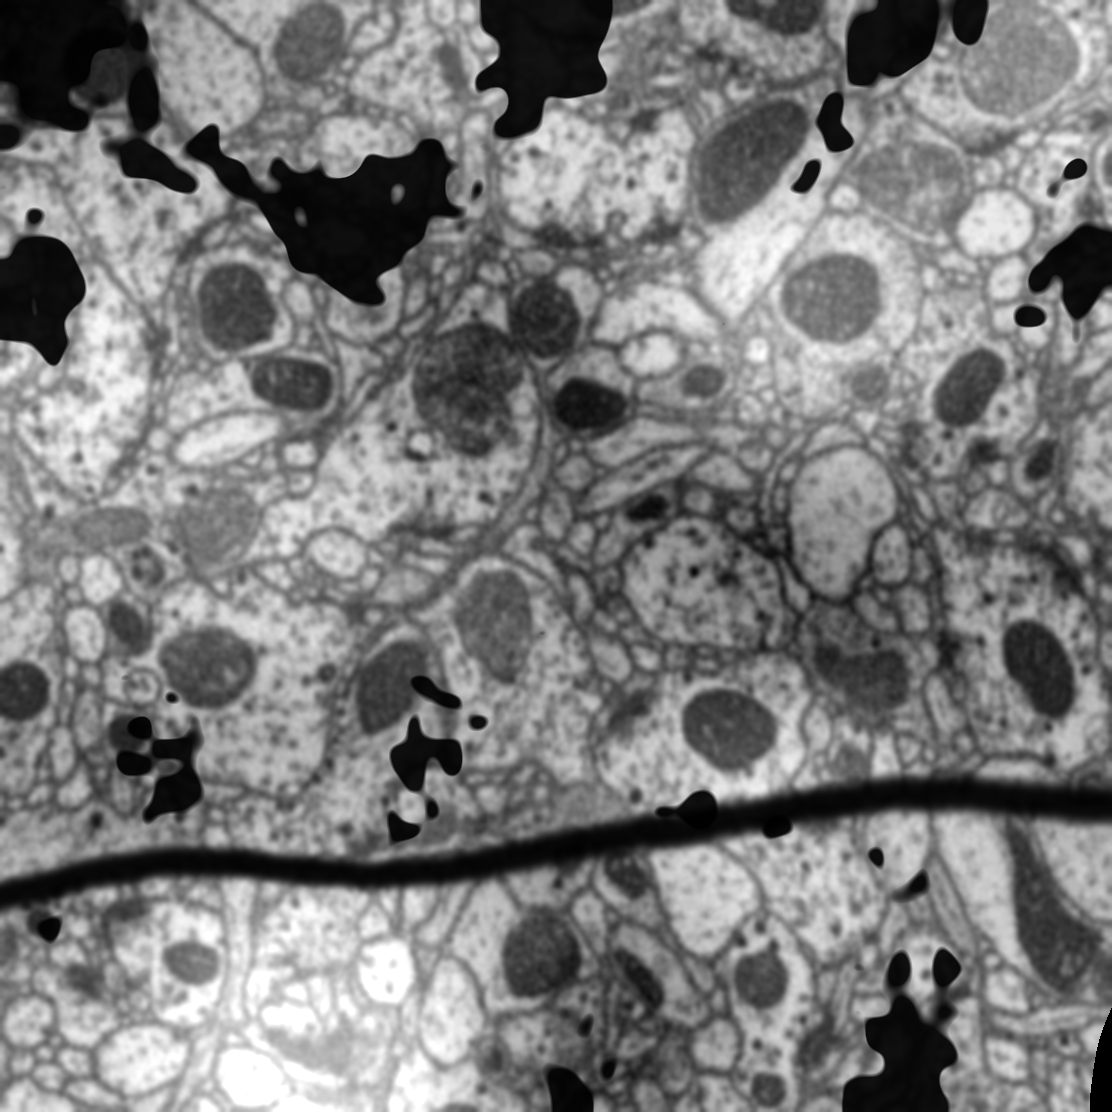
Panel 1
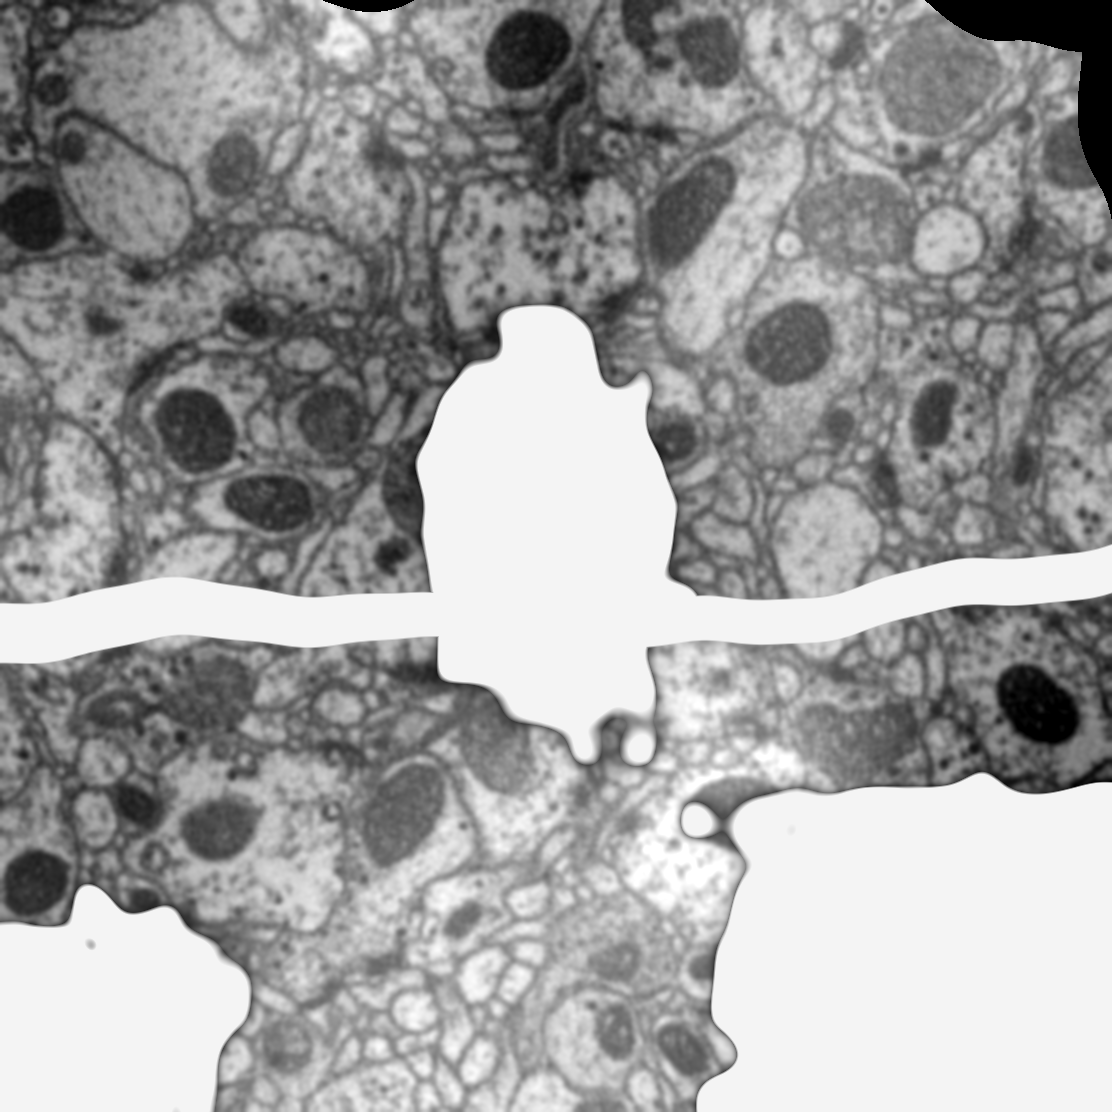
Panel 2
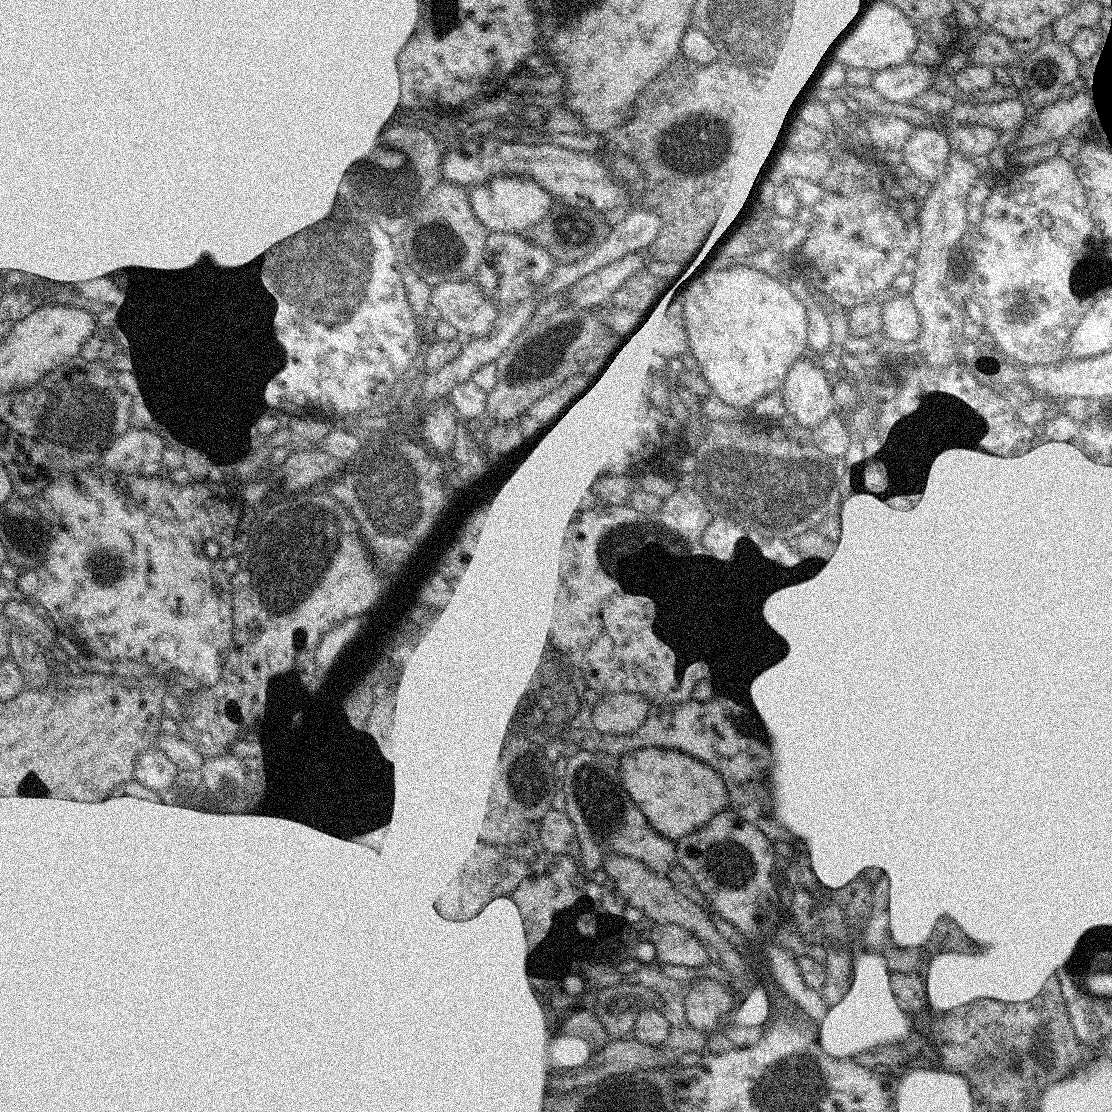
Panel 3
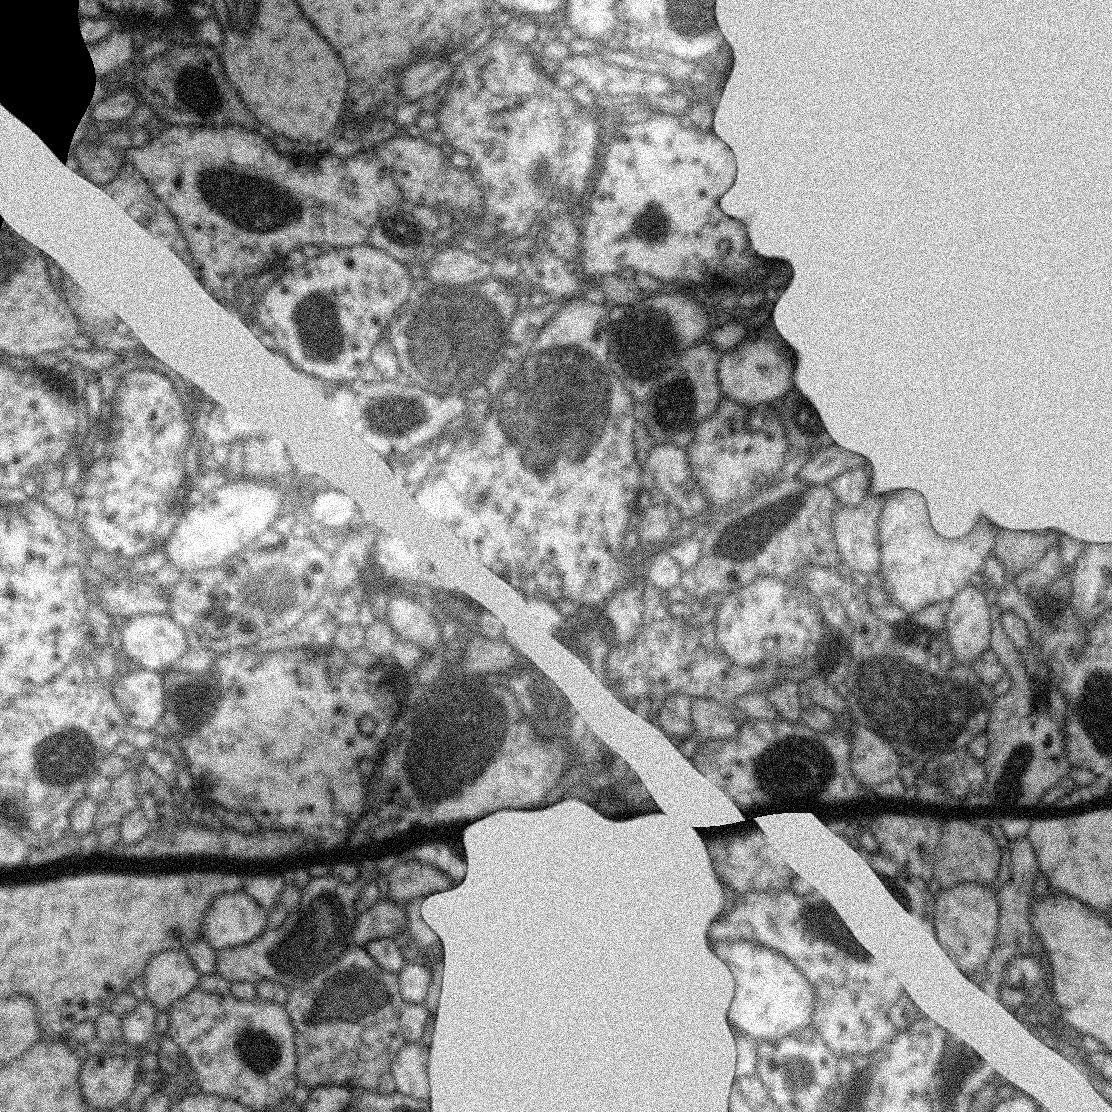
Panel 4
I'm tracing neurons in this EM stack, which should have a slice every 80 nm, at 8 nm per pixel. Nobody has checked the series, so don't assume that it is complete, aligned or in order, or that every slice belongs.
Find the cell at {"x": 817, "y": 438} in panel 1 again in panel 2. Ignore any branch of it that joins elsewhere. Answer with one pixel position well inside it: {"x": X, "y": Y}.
{"x": 814, "y": 468}

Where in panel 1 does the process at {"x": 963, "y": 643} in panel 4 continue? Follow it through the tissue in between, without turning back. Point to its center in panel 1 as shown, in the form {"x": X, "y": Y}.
{"x": 892, "y": 559}

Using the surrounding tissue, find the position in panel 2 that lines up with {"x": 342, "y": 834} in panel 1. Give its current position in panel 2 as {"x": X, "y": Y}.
{"x": 371, "y": 952}

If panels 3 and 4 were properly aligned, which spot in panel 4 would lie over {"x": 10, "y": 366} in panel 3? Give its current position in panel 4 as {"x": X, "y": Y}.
{"x": 204, "y": 536}

